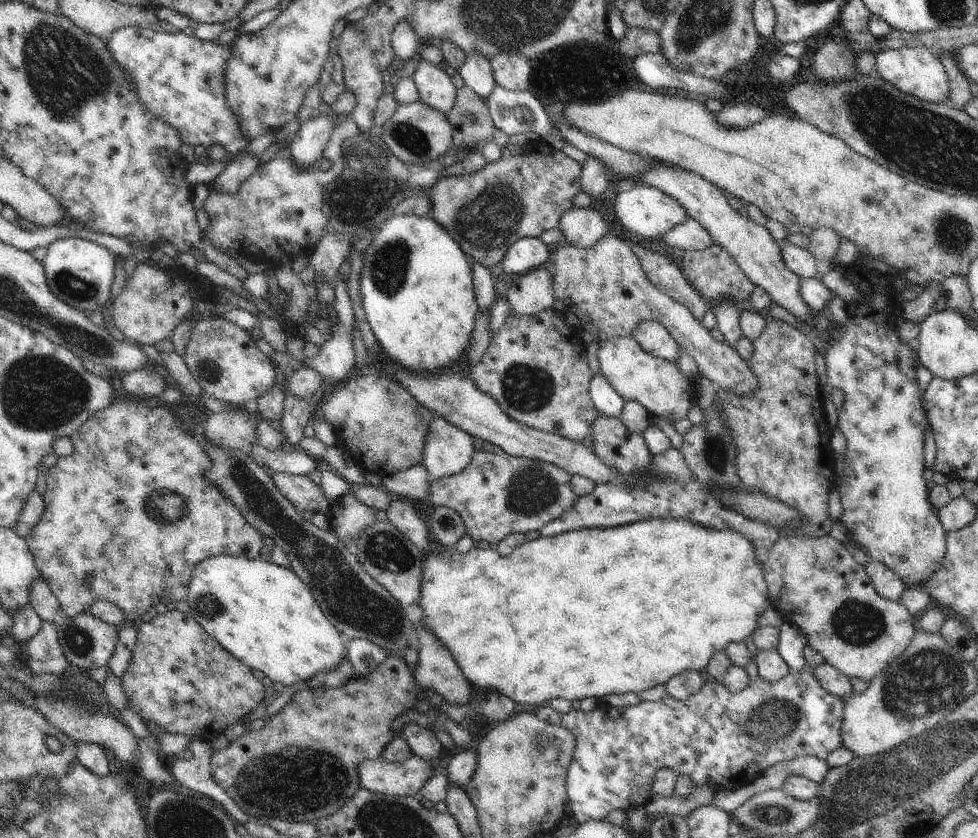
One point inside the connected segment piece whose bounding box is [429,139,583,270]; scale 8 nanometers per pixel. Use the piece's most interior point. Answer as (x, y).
(524, 193)

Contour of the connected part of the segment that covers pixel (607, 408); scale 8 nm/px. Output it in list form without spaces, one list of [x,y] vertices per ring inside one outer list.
[[[601,372],[593,374],[589,384],[589,395],[600,415],[620,418],[625,400]]]

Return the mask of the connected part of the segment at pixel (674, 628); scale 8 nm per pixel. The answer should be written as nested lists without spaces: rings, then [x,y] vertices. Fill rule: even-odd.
[[[646,519],[611,529],[578,529],[553,537],[535,535],[507,557],[503,557],[496,546],[486,550],[475,546],[465,553],[457,551],[456,547],[446,547],[442,552],[429,550],[422,566],[421,595],[417,600],[423,610],[421,625],[446,644],[472,686],[484,692],[500,692],[531,708],[548,705],[554,698],[574,702],[592,697],[599,700],[609,694],[626,692],[639,695],[648,688],[665,685],[675,674],[684,671],[704,672],[713,654],[724,651],[730,642],[749,642],[750,635],[758,628],[759,614],[770,605],[763,567],[757,563],[753,544],[746,537],[731,530],[708,530],[684,519]]]

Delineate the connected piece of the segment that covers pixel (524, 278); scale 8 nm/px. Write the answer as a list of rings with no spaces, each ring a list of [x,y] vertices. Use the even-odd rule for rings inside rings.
[[[546,266],[517,276],[507,293],[511,315],[532,316],[552,307],[557,296],[554,275]]]

